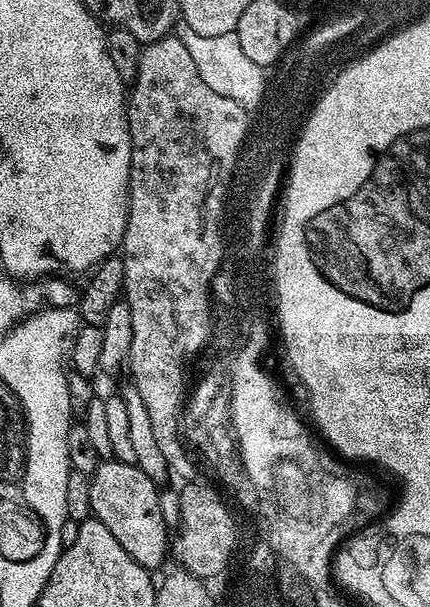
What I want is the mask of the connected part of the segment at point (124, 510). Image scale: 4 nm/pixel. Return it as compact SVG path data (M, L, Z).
M115 458L101 459L88 481L92 516L100 520L118 538L122 550L146 569L155 570L170 556L170 529L165 505L160 503L161 489L136 464Z

